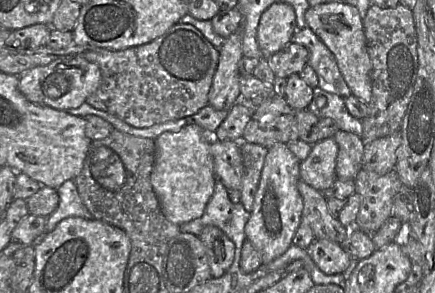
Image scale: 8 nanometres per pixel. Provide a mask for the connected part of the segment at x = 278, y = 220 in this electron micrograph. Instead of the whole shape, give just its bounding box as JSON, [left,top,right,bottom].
[245,143,303,264]

